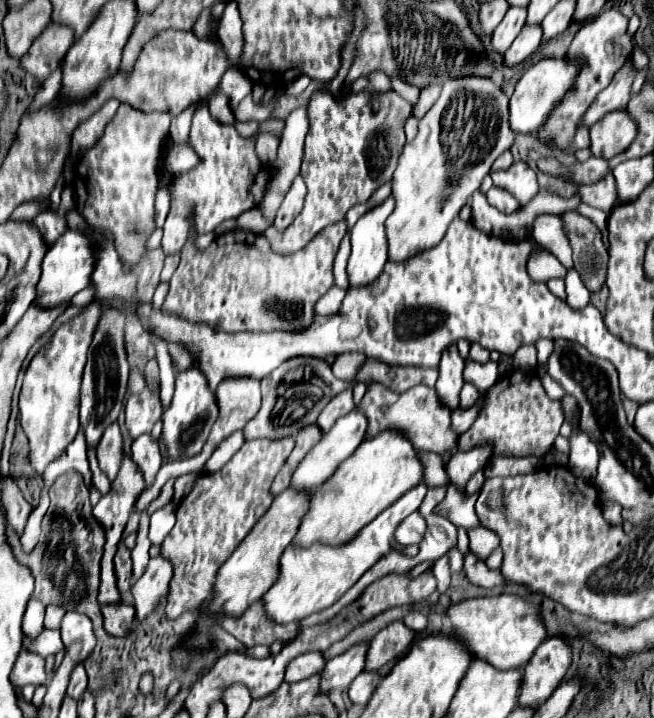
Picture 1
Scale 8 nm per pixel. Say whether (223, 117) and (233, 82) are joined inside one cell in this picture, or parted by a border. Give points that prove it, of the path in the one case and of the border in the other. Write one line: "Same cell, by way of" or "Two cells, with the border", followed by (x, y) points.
Two cells, with the border (217, 92), (224, 92), (229, 97), (230, 105), (233, 108)

